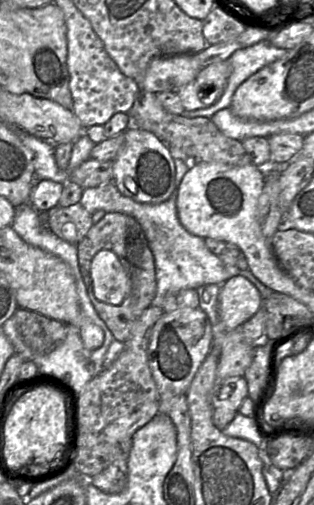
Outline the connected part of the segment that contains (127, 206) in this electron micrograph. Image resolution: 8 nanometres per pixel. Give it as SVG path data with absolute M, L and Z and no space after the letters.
M175 159L175 189L164 202L152 204L136 202L123 195L113 182L101 184L97 187L83 188L80 199L81 205L92 215L97 210L107 212L122 212L134 217L141 225L154 257L156 274L156 294L161 303L166 295L184 289L197 289L208 284L222 285L236 275L249 279L260 291L263 299L269 298L276 291L265 286L249 270L241 270L236 266L225 265L219 255L213 254L206 246L205 239L188 232L180 223L176 199L178 187L191 168L191 163L182 159Z

